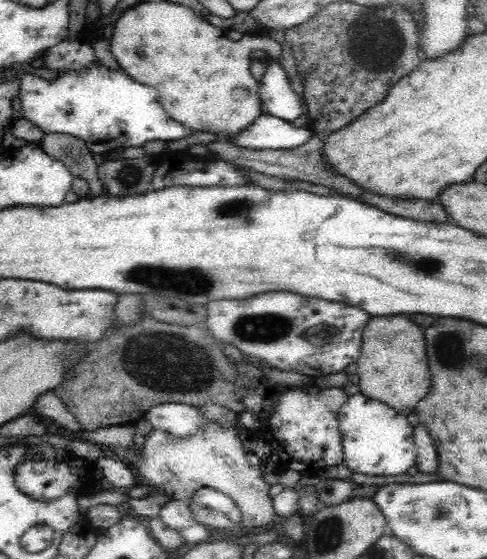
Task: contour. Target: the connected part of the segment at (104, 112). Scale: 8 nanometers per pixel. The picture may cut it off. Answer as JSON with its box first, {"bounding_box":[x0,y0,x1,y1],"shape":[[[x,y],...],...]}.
{"bounding_box":[20,64,192,155],"shape":[[[101,64],[88,65],[82,72],[55,74],[53,77],[42,77],[39,74],[27,72],[20,82],[20,101],[22,116],[41,128],[46,134],[72,135],[87,144],[90,152],[108,155],[119,148],[144,147],[146,143],[161,140],[170,143],[177,140],[186,140],[192,135],[192,130],[180,126],[179,122],[168,118],[158,102],[156,90],[134,82],[122,70],[111,69]]]}

